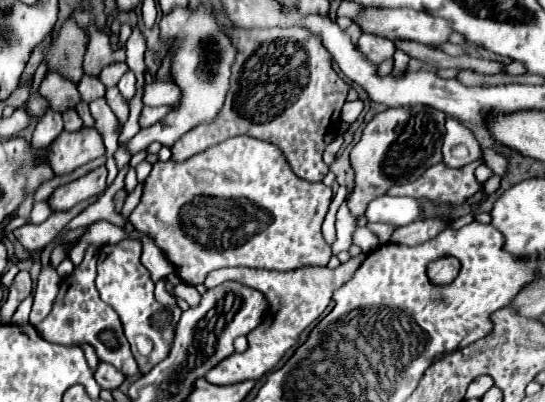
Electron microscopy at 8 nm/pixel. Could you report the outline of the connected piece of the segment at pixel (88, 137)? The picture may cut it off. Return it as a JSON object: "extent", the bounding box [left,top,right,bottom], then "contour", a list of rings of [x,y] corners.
{"extent":[51,127,105,175],"contour":[[[81,127],[77,131],[63,131],[51,143],[51,167],[57,175],[67,175],[75,167],[85,165],[105,155],[103,135],[95,127]]]}

